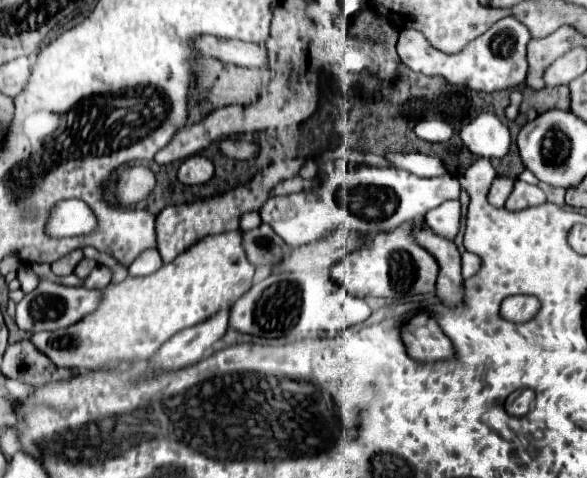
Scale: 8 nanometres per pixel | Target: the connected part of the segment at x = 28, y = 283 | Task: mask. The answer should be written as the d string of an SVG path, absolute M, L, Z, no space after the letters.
M19 270L17 278L21 282L23 292L33 292L39 286L39 276L33 270Z

